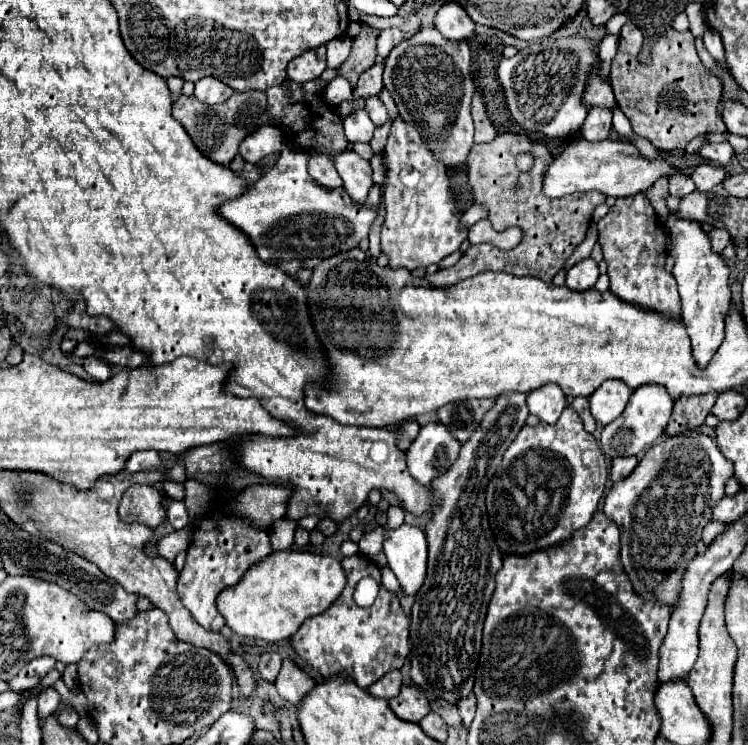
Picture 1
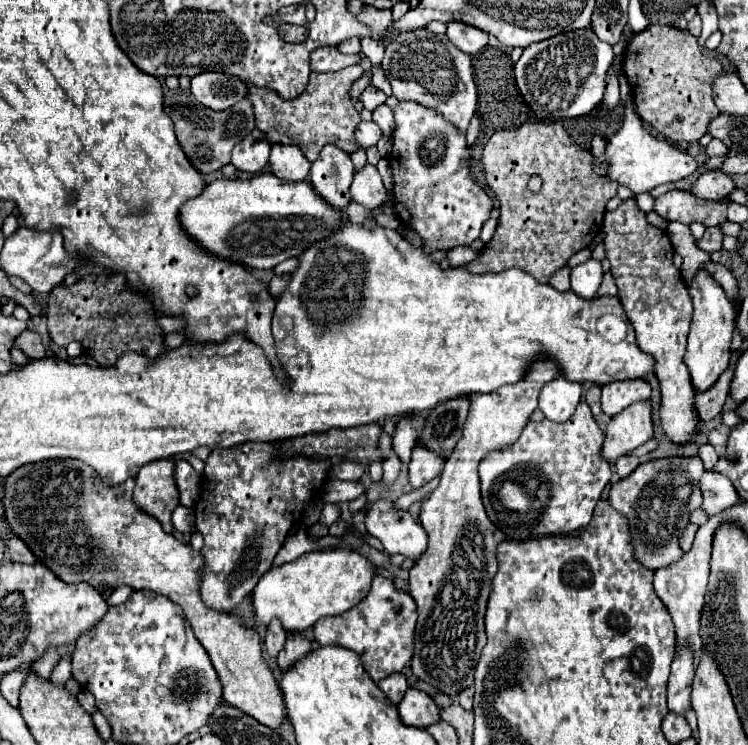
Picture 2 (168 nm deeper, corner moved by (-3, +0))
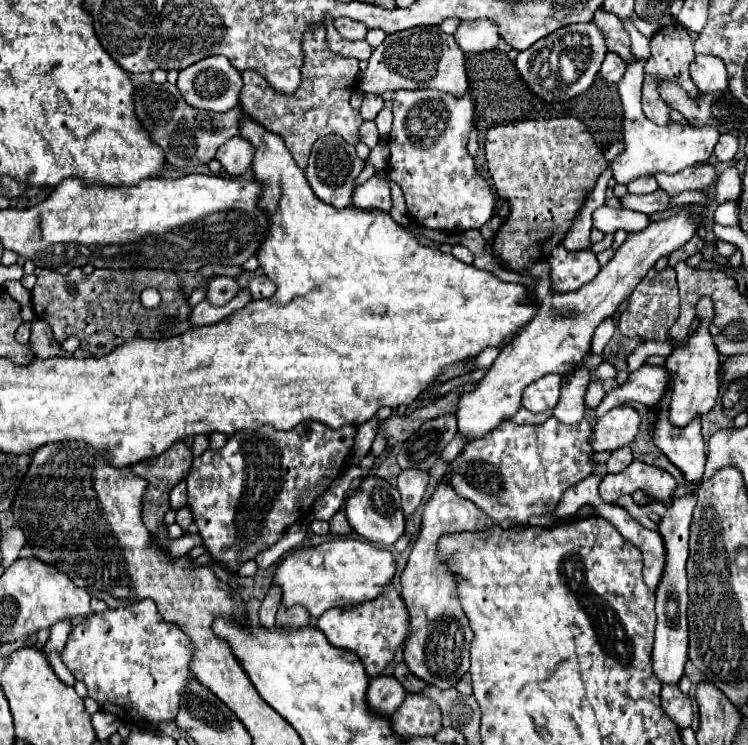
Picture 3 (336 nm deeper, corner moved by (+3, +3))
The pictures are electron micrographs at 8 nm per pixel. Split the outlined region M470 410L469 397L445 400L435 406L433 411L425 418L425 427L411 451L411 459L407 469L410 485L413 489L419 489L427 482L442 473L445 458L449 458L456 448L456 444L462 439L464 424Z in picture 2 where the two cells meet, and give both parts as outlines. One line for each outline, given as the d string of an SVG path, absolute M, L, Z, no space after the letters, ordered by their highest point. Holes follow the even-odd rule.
M469 397L445 400L425 418L425 427L417 441L438 455L449 458L462 439L464 424L470 410Z
M416 443L411 451L409 465L406 467L411 488L419 489L436 478L442 473L444 464L444 456L438 455L436 451L431 451L422 443Z

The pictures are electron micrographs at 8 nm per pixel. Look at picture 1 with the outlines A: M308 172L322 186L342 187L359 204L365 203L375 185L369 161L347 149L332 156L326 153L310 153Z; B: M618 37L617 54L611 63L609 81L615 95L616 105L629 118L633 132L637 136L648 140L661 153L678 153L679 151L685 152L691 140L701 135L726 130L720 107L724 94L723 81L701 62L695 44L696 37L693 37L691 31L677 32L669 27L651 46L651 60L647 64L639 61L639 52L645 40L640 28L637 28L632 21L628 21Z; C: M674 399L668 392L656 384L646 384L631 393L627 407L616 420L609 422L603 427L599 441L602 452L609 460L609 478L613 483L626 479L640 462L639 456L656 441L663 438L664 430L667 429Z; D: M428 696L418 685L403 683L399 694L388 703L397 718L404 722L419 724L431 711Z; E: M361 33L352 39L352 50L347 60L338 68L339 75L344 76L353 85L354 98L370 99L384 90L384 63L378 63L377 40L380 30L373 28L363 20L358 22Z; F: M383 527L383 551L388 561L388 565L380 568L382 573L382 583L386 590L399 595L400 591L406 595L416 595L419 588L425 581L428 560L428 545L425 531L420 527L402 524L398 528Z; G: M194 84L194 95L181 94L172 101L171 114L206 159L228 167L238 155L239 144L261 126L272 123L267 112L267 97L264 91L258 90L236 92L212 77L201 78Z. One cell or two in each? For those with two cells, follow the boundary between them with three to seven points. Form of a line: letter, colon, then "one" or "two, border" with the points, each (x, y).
A: two, border (331, 156), (334, 168), (342, 180), (342, 187)
B: one
C: two, border (638, 456), (615, 456), (609, 460)
D: one
E: two, border (377, 62), (373, 63), (358, 77), (354, 86)
F: two, border (388, 565), (394, 573), (401, 590)
G: two, border (235, 93), (224, 102), (215, 104), (203, 103), (193, 95)

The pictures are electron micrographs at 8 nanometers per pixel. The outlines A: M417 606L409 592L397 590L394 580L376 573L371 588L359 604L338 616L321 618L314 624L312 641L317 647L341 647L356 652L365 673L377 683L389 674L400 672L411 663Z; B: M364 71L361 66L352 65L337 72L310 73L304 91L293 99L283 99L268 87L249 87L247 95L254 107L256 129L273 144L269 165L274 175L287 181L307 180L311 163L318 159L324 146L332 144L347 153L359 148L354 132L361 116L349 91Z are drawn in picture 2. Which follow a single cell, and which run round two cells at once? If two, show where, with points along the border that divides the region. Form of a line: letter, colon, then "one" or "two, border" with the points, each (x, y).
A: one
B: two, border (273, 145), (275, 143), (294, 144), (311, 162)

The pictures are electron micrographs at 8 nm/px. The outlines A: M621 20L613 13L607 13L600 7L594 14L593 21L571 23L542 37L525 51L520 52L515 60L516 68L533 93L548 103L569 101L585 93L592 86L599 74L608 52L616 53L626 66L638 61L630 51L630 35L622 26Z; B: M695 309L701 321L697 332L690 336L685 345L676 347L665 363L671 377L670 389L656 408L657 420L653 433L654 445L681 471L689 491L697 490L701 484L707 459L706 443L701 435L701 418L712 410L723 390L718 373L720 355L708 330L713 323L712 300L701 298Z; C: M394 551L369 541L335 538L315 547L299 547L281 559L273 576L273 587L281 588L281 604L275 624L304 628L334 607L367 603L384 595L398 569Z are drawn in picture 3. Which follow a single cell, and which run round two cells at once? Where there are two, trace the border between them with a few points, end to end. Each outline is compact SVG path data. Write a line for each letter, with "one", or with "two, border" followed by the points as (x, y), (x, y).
A: two, border (593, 21), (603, 33), (609, 51)
B: two, border (670, 389), (667, 416), (672, 424), (682, 427), (694, 418), (700, 418)
C: two, border (281, 603), (284, 607), (301, 604), (313, 619)

